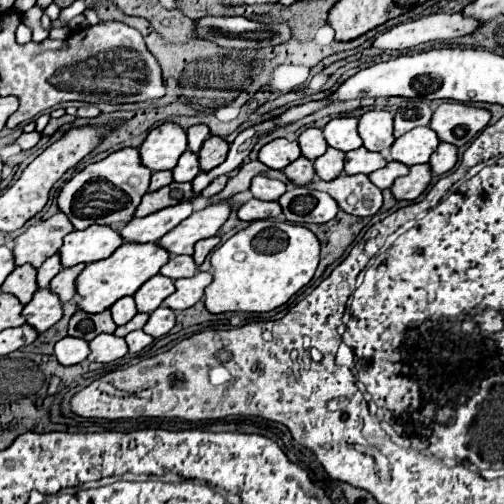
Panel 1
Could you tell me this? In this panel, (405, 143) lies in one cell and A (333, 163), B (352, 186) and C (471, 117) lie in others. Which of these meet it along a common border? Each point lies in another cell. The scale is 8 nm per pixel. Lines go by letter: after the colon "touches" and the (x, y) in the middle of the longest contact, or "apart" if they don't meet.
A: apart
B: apart
C: touches (435, 134)

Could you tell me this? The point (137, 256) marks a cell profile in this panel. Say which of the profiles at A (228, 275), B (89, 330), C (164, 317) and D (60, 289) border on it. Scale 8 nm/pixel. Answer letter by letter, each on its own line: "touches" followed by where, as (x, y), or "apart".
A: apart
B: touches (92, 313)
C: apart
D: touches (76, 277)

